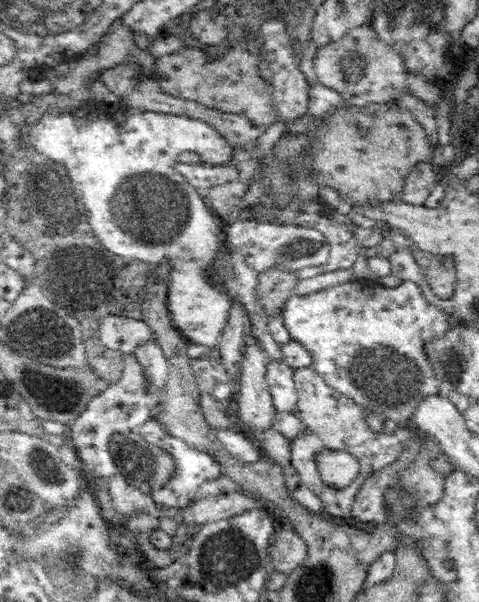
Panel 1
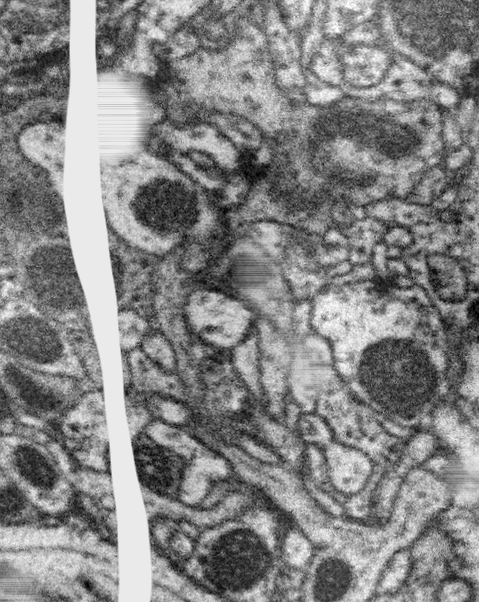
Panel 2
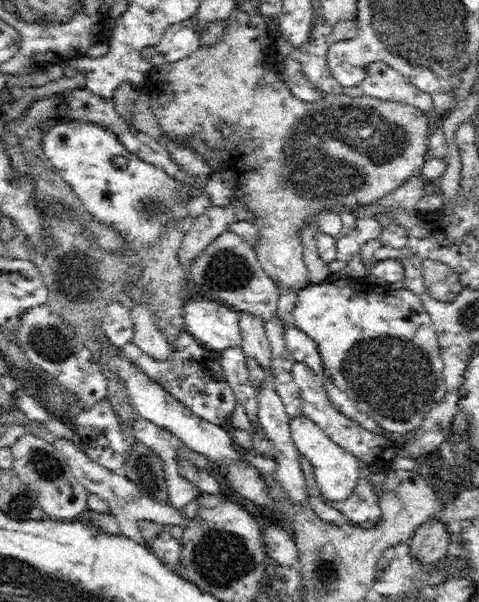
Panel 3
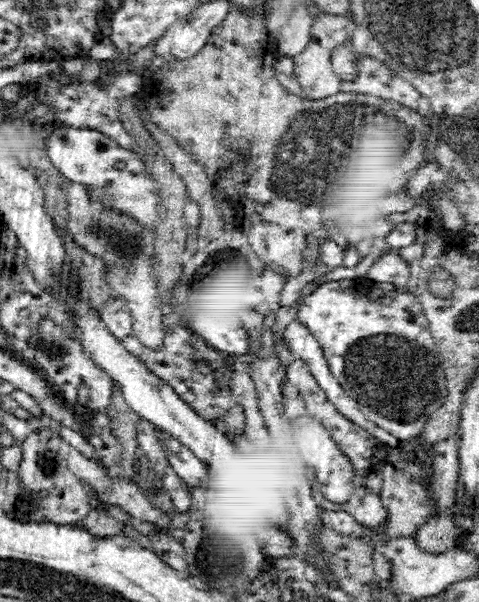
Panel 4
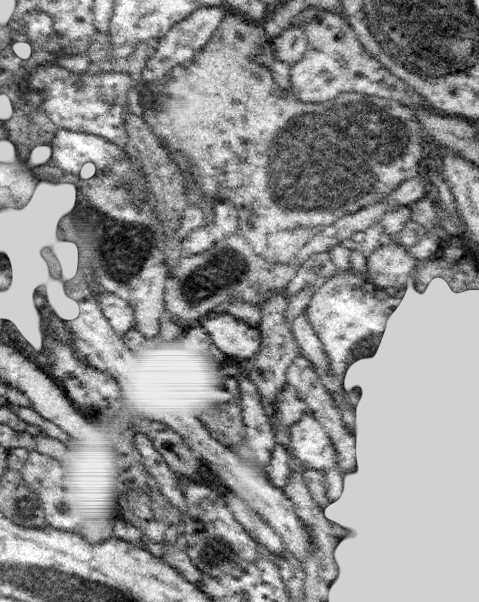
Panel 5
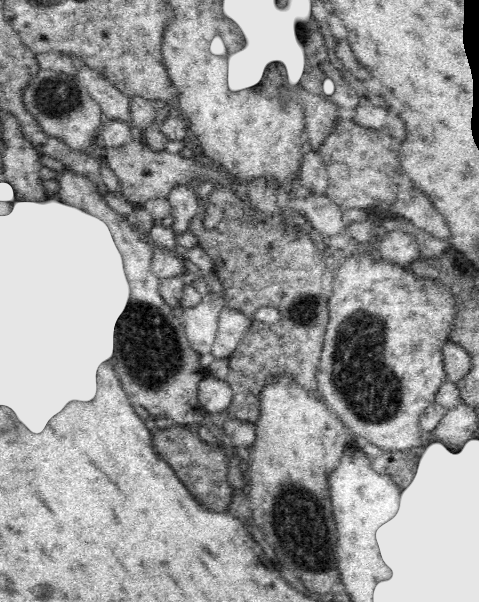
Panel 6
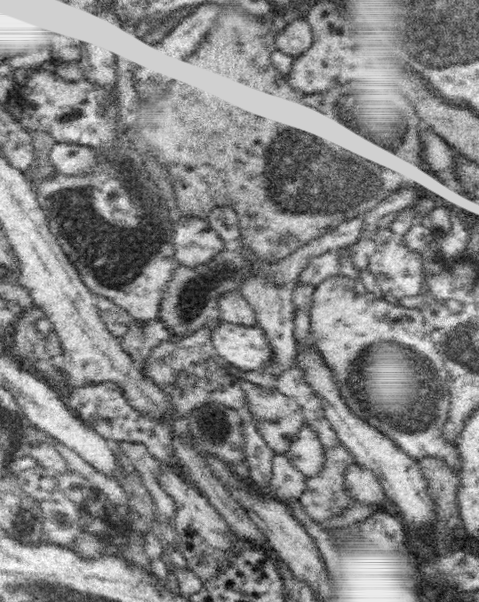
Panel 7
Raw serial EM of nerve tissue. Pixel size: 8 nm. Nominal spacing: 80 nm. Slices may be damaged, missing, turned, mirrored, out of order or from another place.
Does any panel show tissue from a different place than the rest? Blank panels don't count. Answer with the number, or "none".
6

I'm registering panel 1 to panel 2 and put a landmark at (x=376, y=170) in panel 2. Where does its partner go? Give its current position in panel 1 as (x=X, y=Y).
(x=361, y=171)

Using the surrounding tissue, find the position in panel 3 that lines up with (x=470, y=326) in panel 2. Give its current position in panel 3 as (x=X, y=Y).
(x=464, y=326)

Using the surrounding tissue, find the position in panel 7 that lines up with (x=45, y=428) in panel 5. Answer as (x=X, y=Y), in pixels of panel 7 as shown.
(x=41, y=438)

